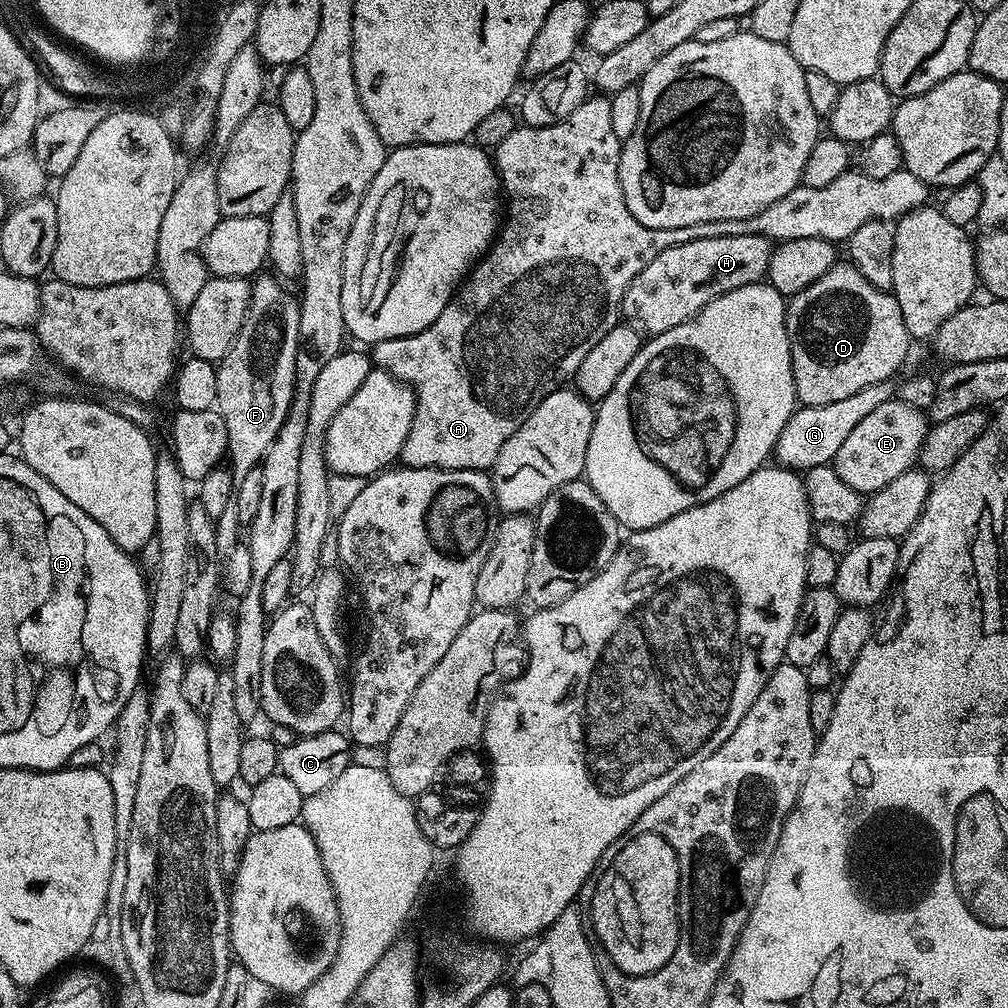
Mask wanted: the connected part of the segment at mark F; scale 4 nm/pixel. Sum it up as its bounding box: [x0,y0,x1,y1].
[215,275,300,483]

